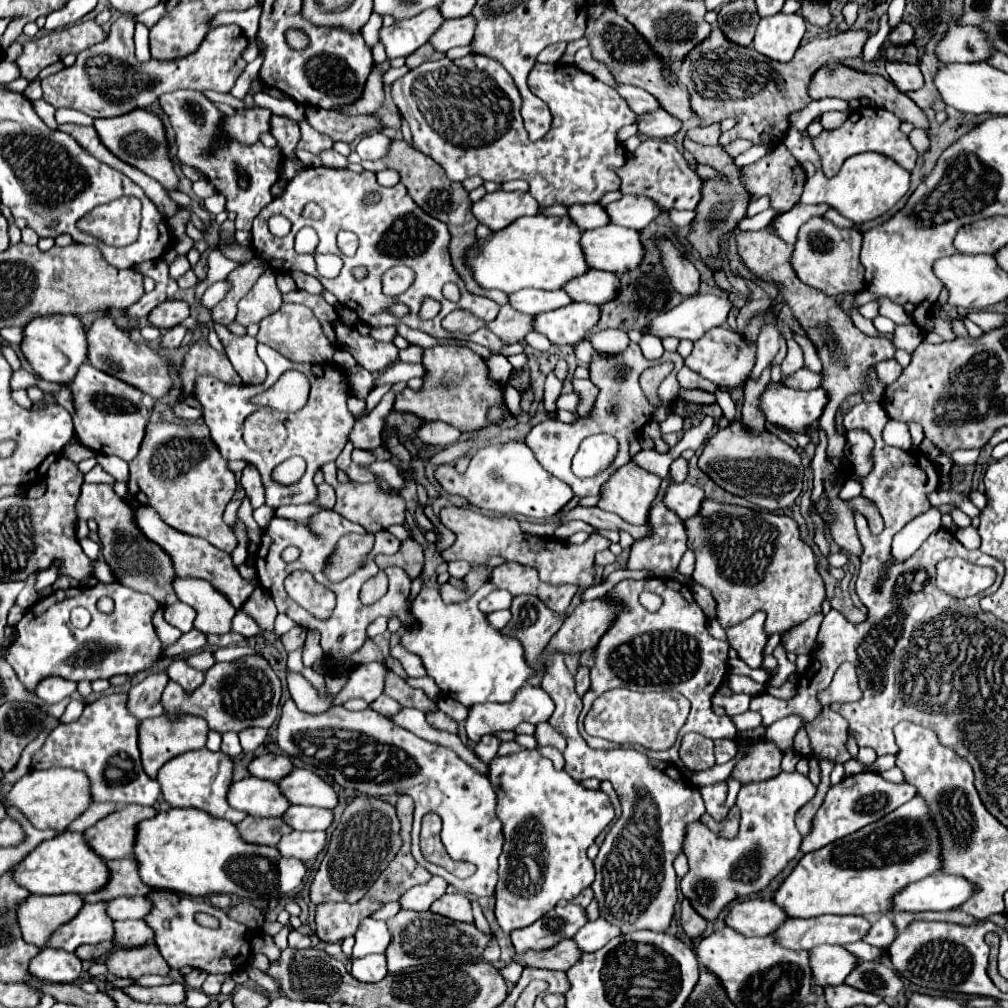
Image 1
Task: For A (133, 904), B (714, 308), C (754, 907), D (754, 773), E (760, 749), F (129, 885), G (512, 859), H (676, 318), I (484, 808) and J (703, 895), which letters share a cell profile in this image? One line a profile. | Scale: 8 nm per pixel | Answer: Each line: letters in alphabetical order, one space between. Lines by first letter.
A
B H
C
D E
F
G
I
J

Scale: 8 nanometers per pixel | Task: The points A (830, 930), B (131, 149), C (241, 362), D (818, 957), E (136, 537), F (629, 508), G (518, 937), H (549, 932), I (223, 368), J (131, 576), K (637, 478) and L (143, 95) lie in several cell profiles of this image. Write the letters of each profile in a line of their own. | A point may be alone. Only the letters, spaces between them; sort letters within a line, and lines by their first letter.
A
B
C
D
E J
F K
G H
I
L

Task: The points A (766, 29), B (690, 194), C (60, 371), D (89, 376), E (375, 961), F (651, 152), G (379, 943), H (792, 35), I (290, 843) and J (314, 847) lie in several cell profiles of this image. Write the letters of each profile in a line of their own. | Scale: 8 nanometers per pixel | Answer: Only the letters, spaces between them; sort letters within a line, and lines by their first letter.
A H
B F
C
D
E
G
I J

